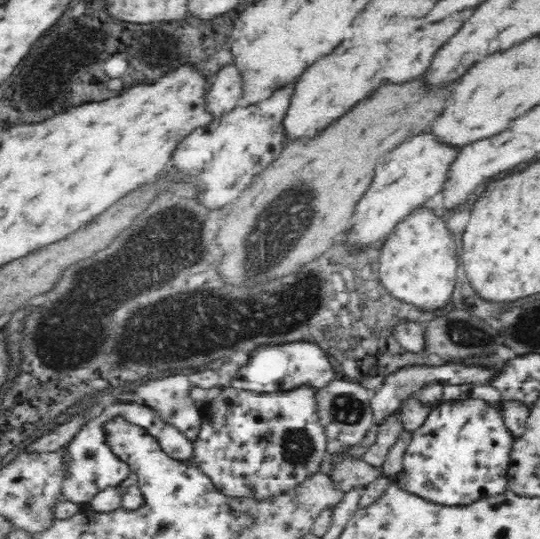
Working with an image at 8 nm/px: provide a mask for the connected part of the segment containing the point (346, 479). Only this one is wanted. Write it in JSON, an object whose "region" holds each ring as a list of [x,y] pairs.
{"region":[[[359,457],[337,459],[333,480],[341,484],[341,488],[347,492],[356,486],[365,487],[380,477],[385,477],[385,471],[381,466],[371,466]]]}

